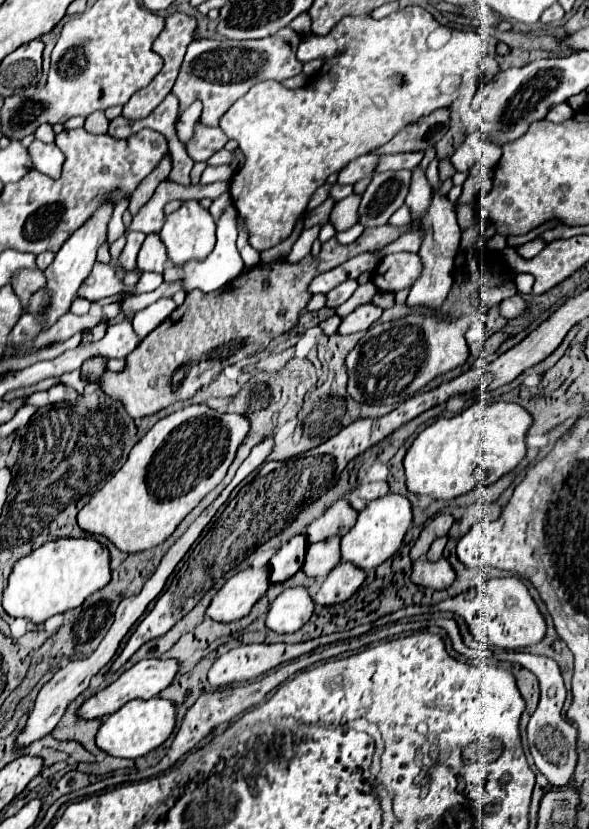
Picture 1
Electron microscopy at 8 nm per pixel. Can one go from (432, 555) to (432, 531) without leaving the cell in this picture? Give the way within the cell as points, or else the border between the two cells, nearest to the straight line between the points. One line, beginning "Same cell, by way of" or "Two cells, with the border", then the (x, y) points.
Two cells, with the border (425, 559), (429, 547), (431, 547), (431, 545), (437, 539), (439, 539), (439, 537), (449, 536)

